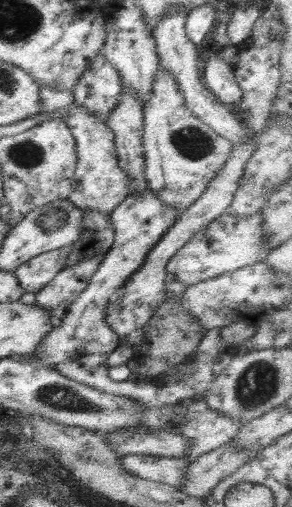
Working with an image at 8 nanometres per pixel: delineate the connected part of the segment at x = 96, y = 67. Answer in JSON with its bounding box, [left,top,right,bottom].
[74,53,123,121]

